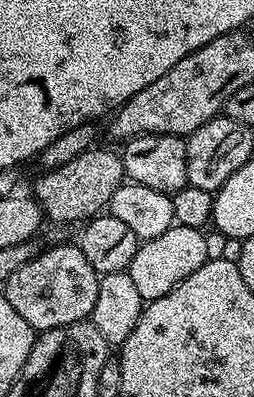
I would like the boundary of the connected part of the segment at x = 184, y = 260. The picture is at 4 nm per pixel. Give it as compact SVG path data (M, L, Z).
M174 223L169 229L162 231L162 235L137 244L136 254L128 264L126 272L130 275L130 279L134 279L134 288L137 289L138 295L142 295L145 303L174 291L174 287L182 283L182 279L194 275L198 267L207 263L210 253L208 253L208 241L204 235L206 235L204 229Z

